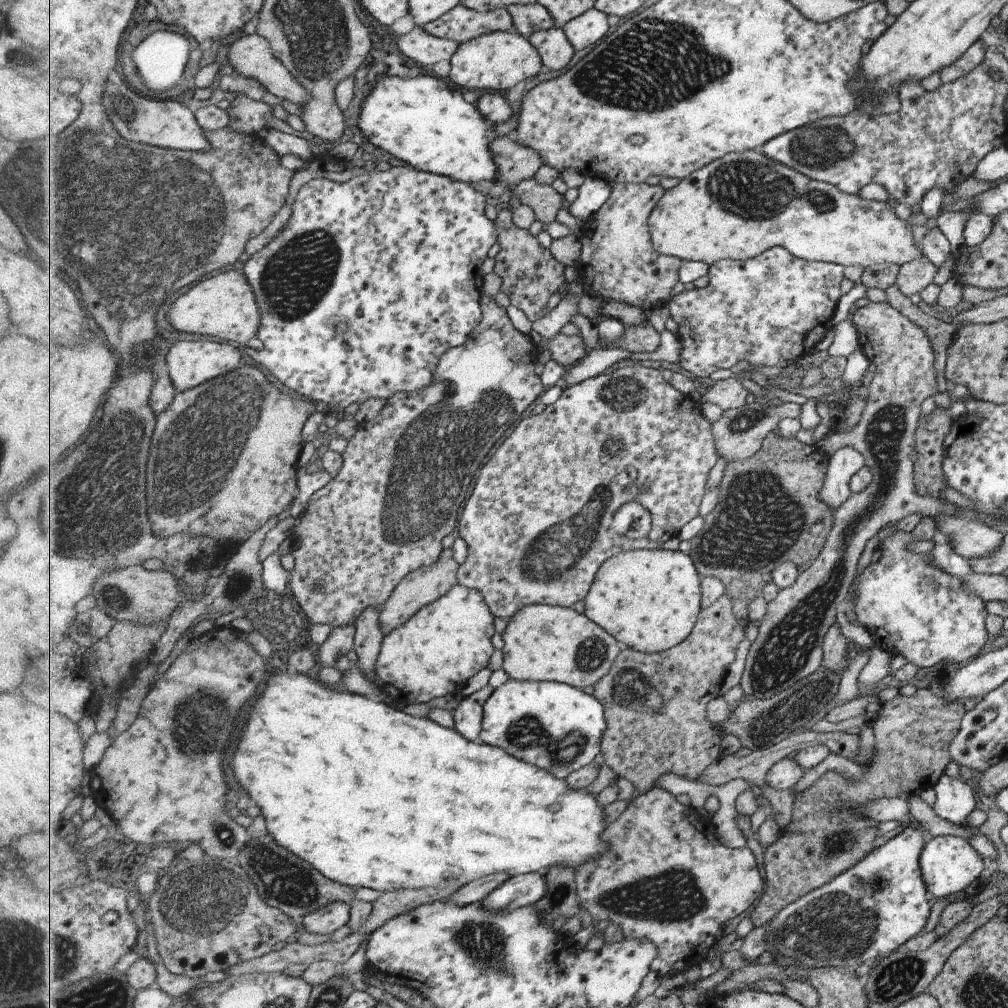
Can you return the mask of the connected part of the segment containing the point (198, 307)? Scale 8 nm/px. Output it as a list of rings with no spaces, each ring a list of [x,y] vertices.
[[[227,270],[214,278],[199,282],[191,288],[187,295],[179,300],[168,310],[168,320],[175,330],[187,334],[205,334],[224,340],[231,340],[240,347],[250,346],[257,340],[262,322],[262,312],[258,304],[258,296],[254,286],[247,279],[243,270]]]

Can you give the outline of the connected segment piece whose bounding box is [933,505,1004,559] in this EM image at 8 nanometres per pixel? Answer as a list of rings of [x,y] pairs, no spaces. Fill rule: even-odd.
[[[953,506],[958,510],[957,515],[948,515],[942,517],[940,521],[937,519],[933,519],[933,521],[935,528],[938,528],[941,533],[949,535],[955,553],[966,559],[983,558],[994,554],[996,549],[1000,548],[1004,536],[997,530],[982,524],[975,512]]]

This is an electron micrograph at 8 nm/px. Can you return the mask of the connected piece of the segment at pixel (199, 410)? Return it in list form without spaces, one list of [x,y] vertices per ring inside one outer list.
[[[247,366],[247,368],[239,368],[230,371],[225,374],[225,376],[219,376],[207,383],[202,383],[200,386],[194,387],[193,389],[187,391],[181,391],[177,394],[175,401],[167,408],[167,411],[160,413],[158,415],[159,426],[157,426],[157,430],[155,430],[155,440],[153,440],[153,448],[151,448],[150,458],[148,460],[148,470],[147,470],[147,499],[148,499],[148,516],[151,516],[152,530],[155,532],[156,536],[159,536],[161,539],[165,539],[167,537],[173,537],[176,535],[183,535],[186,533],[191,537],[210,537],[215,540],[217,543],[233,543],[234,541],[241,541],[239,544],[242,546],[242,542],[247,540],[252,534],[255,534],[259,528],[263,528],[271,518],[275,518],[277,516],[281,516],[281,512],[293,502],[293,499],[296,498],[299,484],[297,484],[297,471],[298,468],[303,464],[302,463],[302,448],[305,445],[303,442],[303,426],[305,426],[305,422],[309,416],[313,416],[315,413],[315,404],[313,402],[307,402],[307,400],[303,400],[303,398],[297,398],[297,396],[291,396],[289,392],[285,392],[285,390],[281,390],[275,382],[271,382],[269,378],[267,378],[267,374],[263,372],[263,370],[257,370],[255,366]]]

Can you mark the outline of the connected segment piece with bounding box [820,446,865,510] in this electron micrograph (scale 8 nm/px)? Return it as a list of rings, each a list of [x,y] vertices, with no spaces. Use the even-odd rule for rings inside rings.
[[[851,446],[835,450],[828,458],[827,472],[820,497],[831,510],[837,509],[851,493],[848,488],[850,477],[865,465],[863,456]]]

